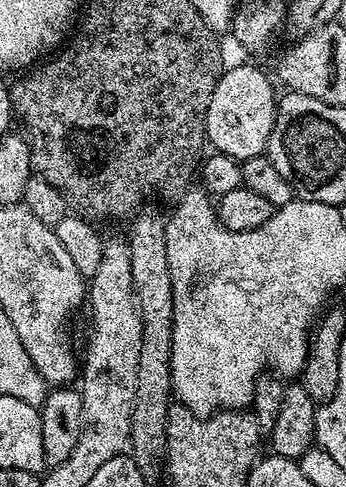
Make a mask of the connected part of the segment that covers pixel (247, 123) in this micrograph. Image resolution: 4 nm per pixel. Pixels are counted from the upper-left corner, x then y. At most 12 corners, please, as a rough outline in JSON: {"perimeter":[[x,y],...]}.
{"perimeter":[[225,69],[206,139],[239,162],[265,153],[278,113],[270,80]]}

